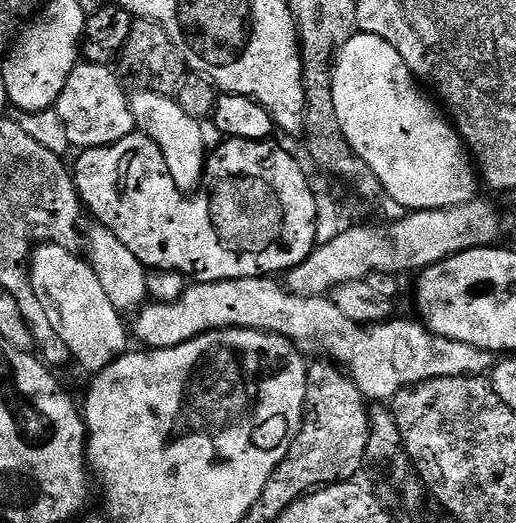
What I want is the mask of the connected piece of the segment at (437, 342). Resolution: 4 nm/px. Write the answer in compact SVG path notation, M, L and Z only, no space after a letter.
M275 278L231 279L217 283L193 282L184 290L184 295L173 303L153 303L141 306L135 312L136 320L130 323L130 331L137 344L148 349L173 347L190 341L204 331L220 331L223 327L249 327L255 331L271 331L296 344L301 352L321 351L337 367L350 376L356 388L368 401L391 401L403 387L413 387L415 383L425 383L438 377L458 377L459 375L479 375L491 372L494 366L493 352L483 351L469 343L434 335L423 322L411 323L408 319L393 318L391 321L374 323L367 327L355 323L338 309L331 298L318 295L295 295Z

